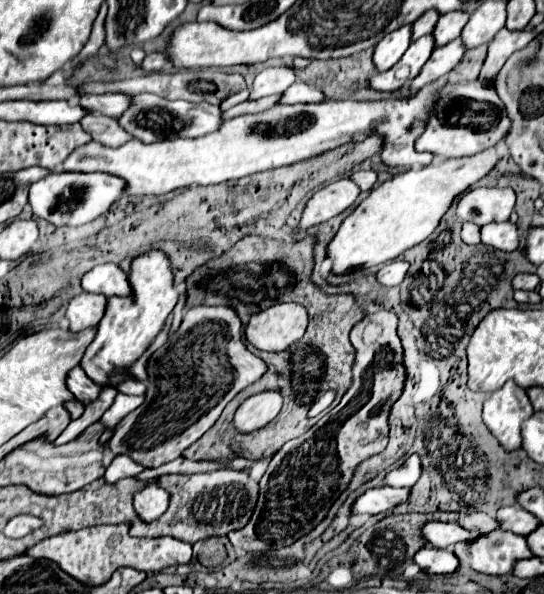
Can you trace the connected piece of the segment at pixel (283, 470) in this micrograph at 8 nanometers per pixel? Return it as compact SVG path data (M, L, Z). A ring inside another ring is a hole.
M376 312L372 316L366 316L358 324L354 324L350 332L352 346L356 348L356 360L352 366L352 386L342 396L340 404L334 406L330 412L326 412L306 434L300 438L294 438L286 442L272 458L268 470L264 472L260 480L260 498L256 502L256 508L248 520L248 524L236 532L228 532L228 538L236 552L266 552L290 546L300 536L308 534L328 512L330 504L338 498L338 490L344 490L352 478L354 468L370 458L372 454L378 454L388 444L388 410L394 404L394 400L402 392L404 384L404 366L402 366L402 346L400 338L396 334L398 318L392 312Z

